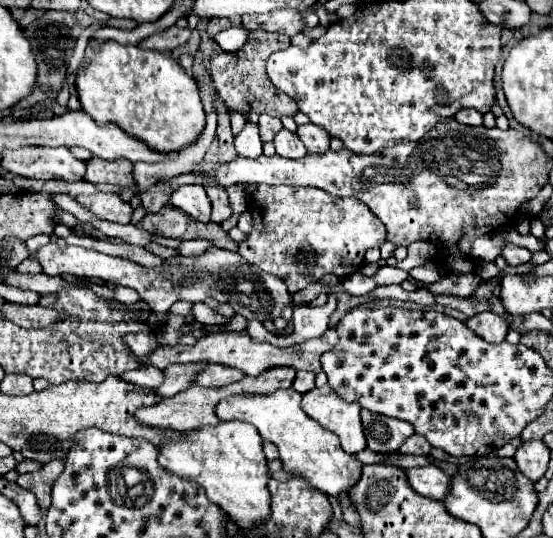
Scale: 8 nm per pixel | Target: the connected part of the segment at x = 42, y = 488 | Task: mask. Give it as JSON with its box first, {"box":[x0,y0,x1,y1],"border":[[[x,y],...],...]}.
{"box":[18,463,64,509],"border":[[[46,463],[42,465],[38,471],[34,473],[26,473],[26,475],[20,475],[18,477],[18,485],[22,489],[28,489],[32,491],[36,497],[38,497],[38,505],[42,509],[48,509],[50,507],[50,489],[52,489],[52,483],[62,475],[62,469],[64,469],[64,463]]]}

